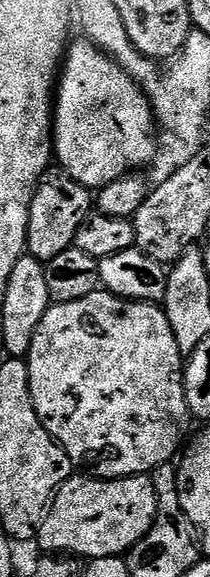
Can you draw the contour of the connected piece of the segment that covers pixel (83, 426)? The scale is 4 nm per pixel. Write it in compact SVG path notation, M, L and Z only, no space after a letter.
M104 289L92 291L87 297L79 297L79 301L53 303L43 321L39 321L39 329L35 329L27 362L31 373L31 401L35 405L35 413L39 413L39 421L43 421L47 433L51 433L53 440L65 450L74 468L99 479L126 479L128 475L149 475L164 463L170 462L174 458L172 455L176 456L182 450L187 439L185 426L191 423L185 400L183 356L175 345L175 335L171 333L171 325L164 310L158 304L121 299Z

